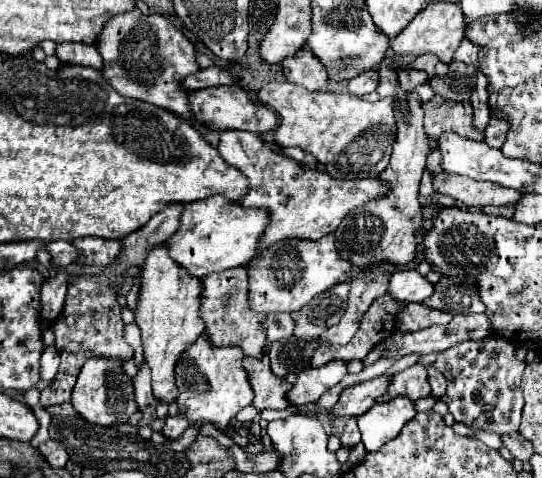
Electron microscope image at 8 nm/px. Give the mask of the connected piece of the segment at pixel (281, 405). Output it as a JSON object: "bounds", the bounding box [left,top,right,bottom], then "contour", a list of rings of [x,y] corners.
{"bounds":[243,351,291,409],"contour":[[[263,351],[263,357],[253,359],[245,357],[243,359],[245,369],[249,371],[249,381],[255,391],[253,405],[257,409],[287,409],[287,391],[291,389],[291,383],[285,381],[285,377],[277,377],[271,371],[271,361],[269,361],[269,351]]]}

